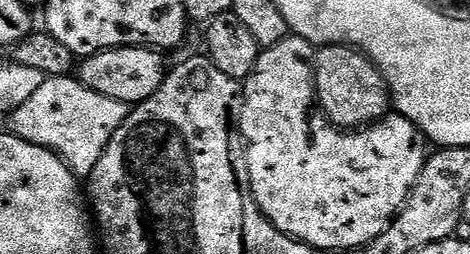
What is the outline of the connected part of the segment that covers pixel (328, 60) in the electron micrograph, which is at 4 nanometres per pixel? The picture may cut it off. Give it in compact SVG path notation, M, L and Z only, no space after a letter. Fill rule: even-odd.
M325 44L315 52L312 64L318 105L333 126L358 129L389 114L392 106L388 83L365 53L347 44Z

